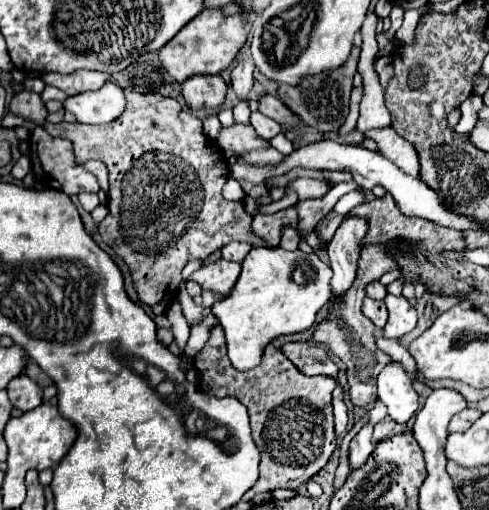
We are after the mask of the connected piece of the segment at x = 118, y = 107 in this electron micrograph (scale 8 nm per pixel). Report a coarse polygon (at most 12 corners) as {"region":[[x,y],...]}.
{"region":[[122,88],[70,96],[64,108],[82,124],[108,124],[124,112]]}

